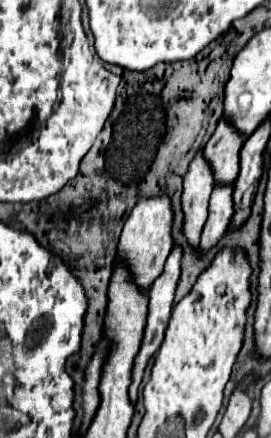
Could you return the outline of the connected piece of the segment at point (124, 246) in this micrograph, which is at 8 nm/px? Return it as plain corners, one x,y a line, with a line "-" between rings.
166,192
160,194
160,196
142,198
132,208
132,212
130,212
130,216
124,224
122,236
120,236
118,258
128,262
130,270
134,274
134,280
140,288
148,288
162,274
164,262
166,262
170,250
174,248
172,224
174,224
174,210
172,210
170,196

